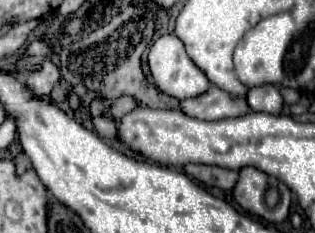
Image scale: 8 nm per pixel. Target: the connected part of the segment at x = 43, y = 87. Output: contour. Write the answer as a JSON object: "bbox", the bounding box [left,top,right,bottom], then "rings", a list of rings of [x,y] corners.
{"bbox":[25,60,61,98],"rings":[[[45,60],[39,70],[31,72],[31,74],[27,76],[25,84],[33,90],[35,96],[41,96],[41,98],[43,98],[43,96],[49,96],[49,94],[51,94],[53,86],[59,82],[59,76],[61,76],[61,74],[59,74],[57,66],[55,66],[51,60]]]}

